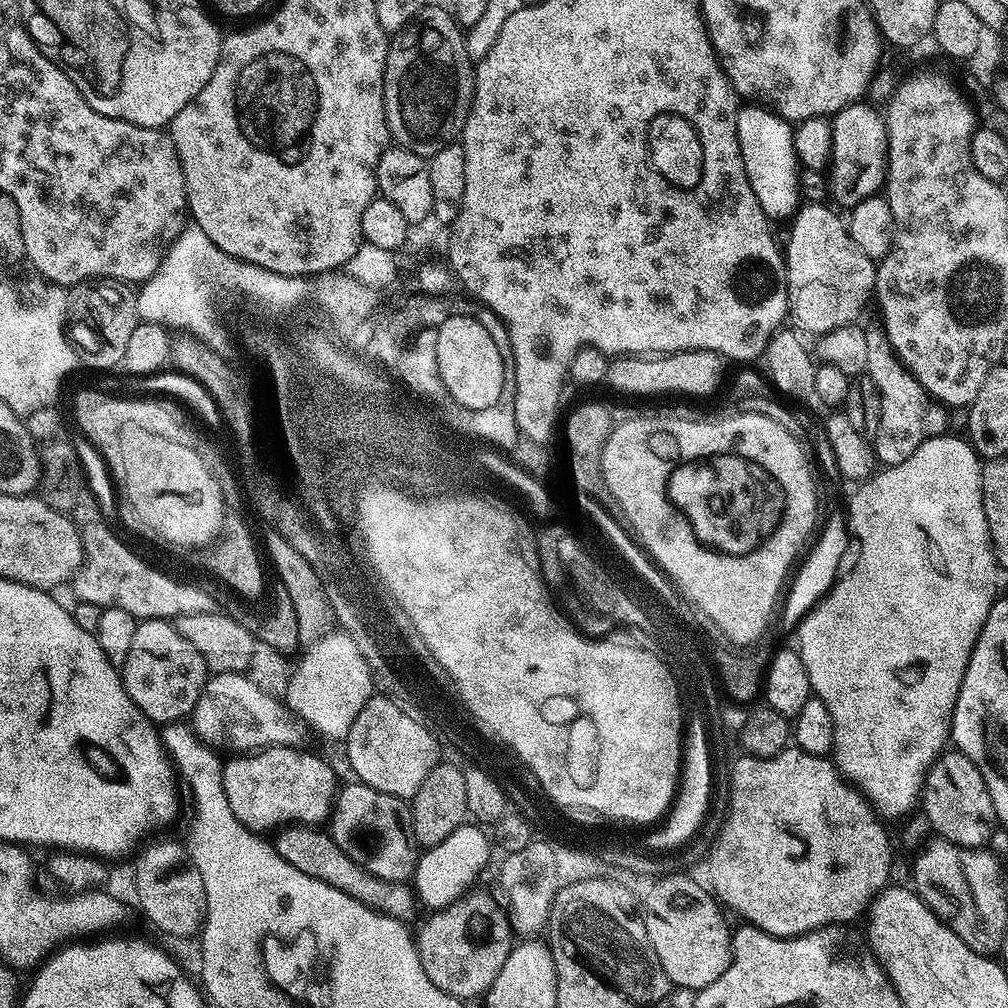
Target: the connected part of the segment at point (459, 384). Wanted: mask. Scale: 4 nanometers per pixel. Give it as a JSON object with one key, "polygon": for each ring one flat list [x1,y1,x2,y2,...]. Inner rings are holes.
{"polygon":[[448,317,436,328,437,372,450,398,469,412,494,406,502,389,502,357,489,331,474,317]]}

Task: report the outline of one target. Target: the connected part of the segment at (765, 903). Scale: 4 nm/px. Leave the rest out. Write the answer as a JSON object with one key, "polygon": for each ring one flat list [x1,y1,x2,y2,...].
{"polygon":[[789,746,784,751,779,752,776,756,749,756,747,754,741,755,741,760,733,759,731,761,732,768,732,781,730,782,730,800,729,800,729,812,726,818,725,826,722,828,719,840,716,841,715,847,713,847,710,855,710,863,712,862,712,884,710,883,711,891,714,893,717,901,720,901,727,909,733,908,738,915,741,916,741,921,747,922,751,927,760,928,766,934,771,936,801,936,807,932,814,931,815,928,824,928,827,924,842,924,845,926,851,925,852,920,856,920,860,915,863,917,865,913,869,911,870,905,881,892,884,891,888,884,888,875,890,874,891,862,894,859,894,853,892,853,892,844,888,841,888,832,884,829,885,821,881,819,872,803,868,800,867,796,856,787,855,784,844,779,844,776,840,772,840,769,836,767,835,763,828,756,815,756,814,754,806,754,801,748,795,746]]}

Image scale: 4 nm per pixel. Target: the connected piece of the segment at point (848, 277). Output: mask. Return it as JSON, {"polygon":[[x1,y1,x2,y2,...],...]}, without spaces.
{"polygon":[[824,202,803,203,791,219,788,242,784,244,788,316,801,333,813,332,813,337,816,338,847,324,857,323,861,319,859,316,863,314,864,307,873,299,876,289,875,261,867,258,866,254,854,245,847,223,834,211,836,210,833,207]]}

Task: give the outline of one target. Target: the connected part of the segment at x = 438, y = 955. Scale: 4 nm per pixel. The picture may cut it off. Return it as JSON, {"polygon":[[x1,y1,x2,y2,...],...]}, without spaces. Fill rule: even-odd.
{"polygon":[[488,900,480,908,480,916,463,916,460,913,461,905,453,903,441,911,435,911,429,915,429,920,420,928,420,933,415,933,414,939,418,958,422,962,422,970,426,970,426,978,438,986,446,994,458,998,462,1002,468,1002,475,998,483,997,488,987,498,978,498,970,502,970,506,958,512,953,514,947,514,934,510,925,503,915,492,916,496,904]]}

